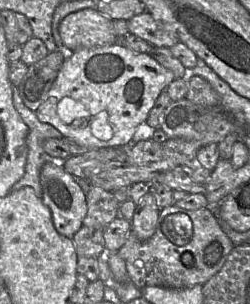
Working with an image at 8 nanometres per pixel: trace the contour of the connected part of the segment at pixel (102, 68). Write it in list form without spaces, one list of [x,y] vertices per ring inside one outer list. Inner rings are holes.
[[[121,44],[80,48],[67,57],[47,99],[35,111],[41,122],[54,126],[67,138],[88,148],[128,148],[137,127],[147,120],[160,93],[175,79],[174,73],[159,64],[148,53],[137,53]]]

